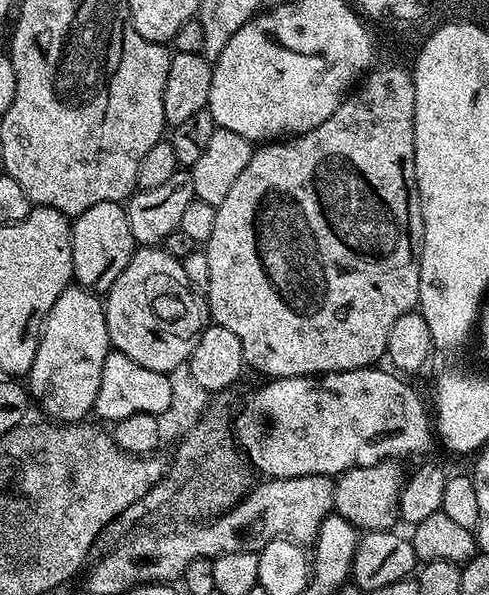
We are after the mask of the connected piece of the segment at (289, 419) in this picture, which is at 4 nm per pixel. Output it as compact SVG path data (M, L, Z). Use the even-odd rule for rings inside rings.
M381 367L327 372L318 377L283 376L270 379L262 388L255 389L232 417L231 432L236 447L247 454L248 463L258 473L261 471L262 477L275 480L304 476L336 478L352 468L371 466L380 460L400 461L401 456L427 451L435 444L435 432L431 427L426 401L425 404L421 401L420 394L405 381L408 379L388 367Z

